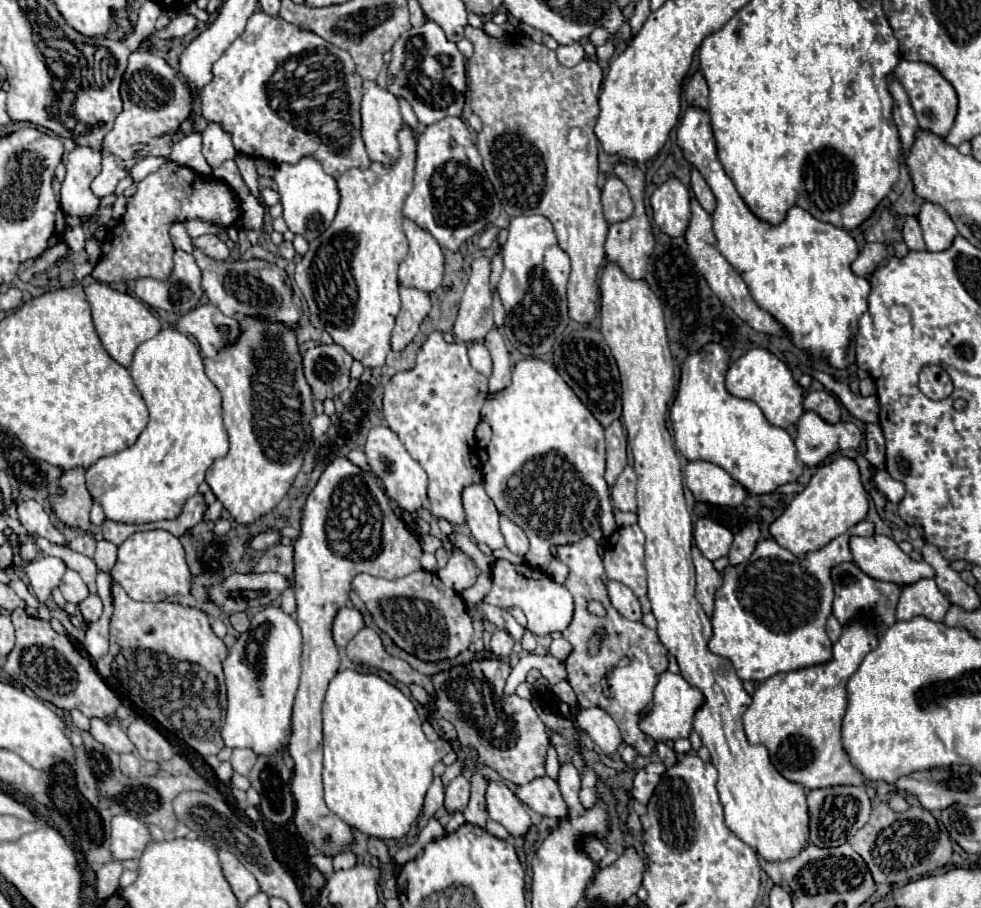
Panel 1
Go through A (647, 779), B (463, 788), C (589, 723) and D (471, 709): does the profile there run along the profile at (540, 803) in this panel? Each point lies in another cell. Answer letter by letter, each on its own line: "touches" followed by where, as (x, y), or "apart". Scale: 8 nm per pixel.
A: apart
B: apart
C: apart
D: touches (529, 781)

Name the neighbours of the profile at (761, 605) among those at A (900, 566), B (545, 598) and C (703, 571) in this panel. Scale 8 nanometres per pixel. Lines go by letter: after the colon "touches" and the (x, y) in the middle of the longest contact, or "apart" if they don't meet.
A: touches (848, 542)
B: apart
C: touches (714, 592)

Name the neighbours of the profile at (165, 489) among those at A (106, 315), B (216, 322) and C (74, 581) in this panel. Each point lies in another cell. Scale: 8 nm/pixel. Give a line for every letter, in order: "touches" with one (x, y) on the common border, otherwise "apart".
A: touches (140, 344)
B: touches (194, 341)
C: apart

